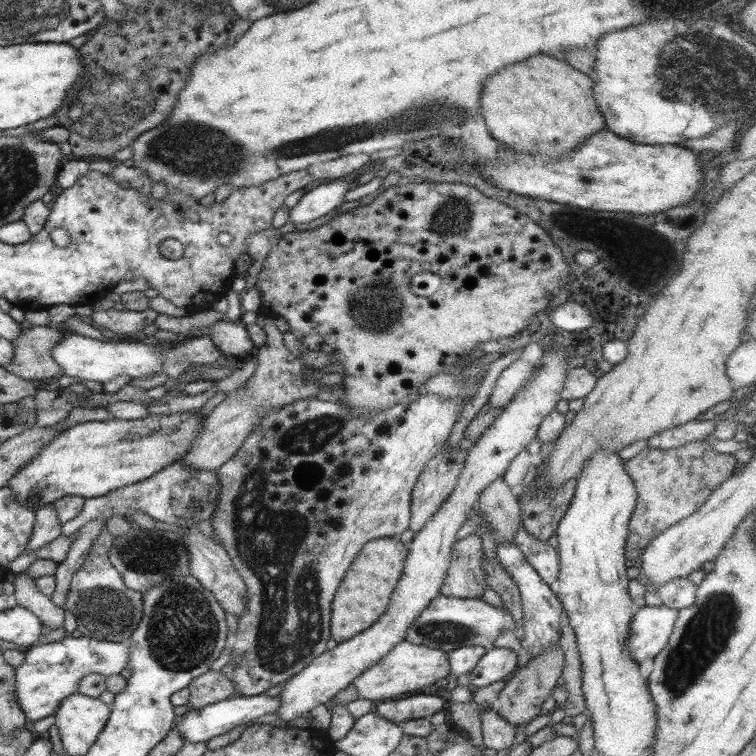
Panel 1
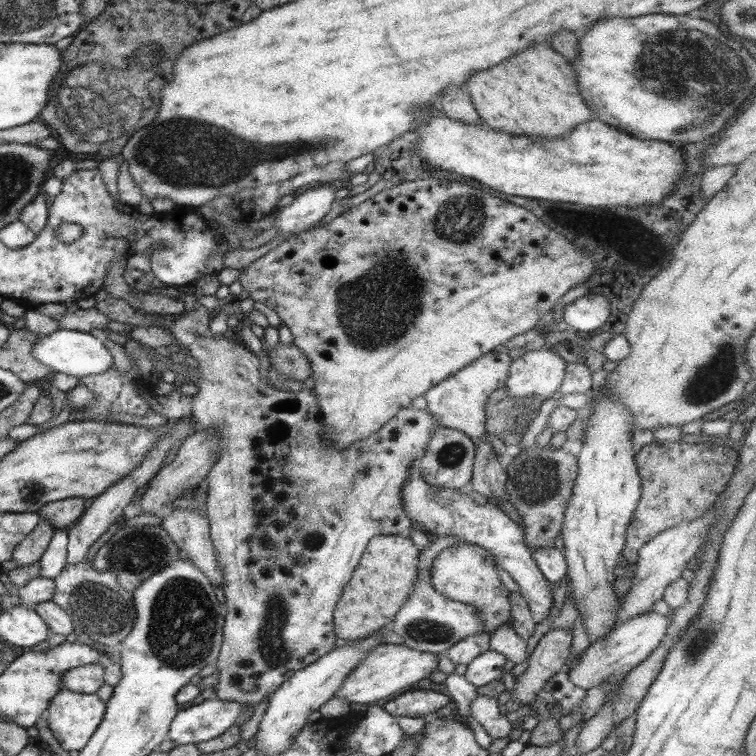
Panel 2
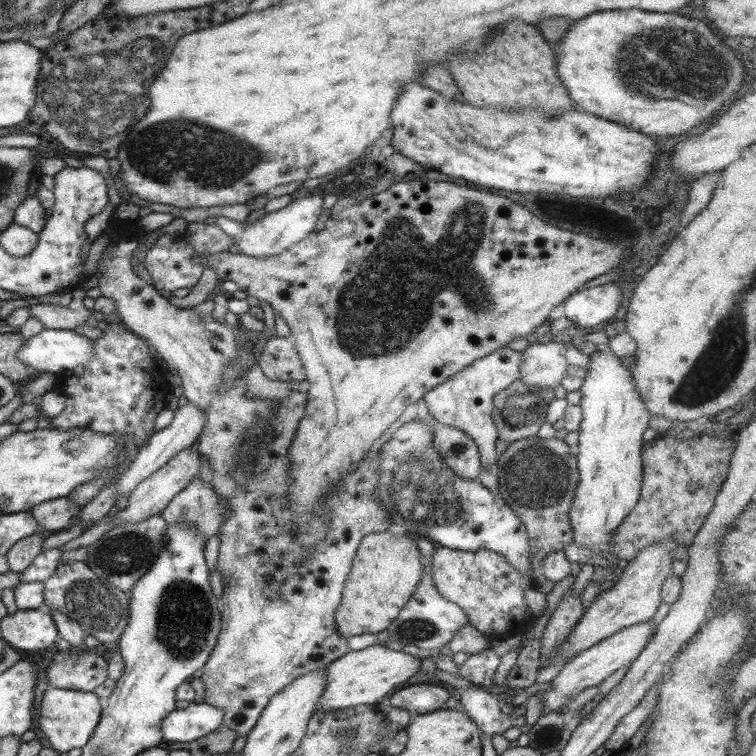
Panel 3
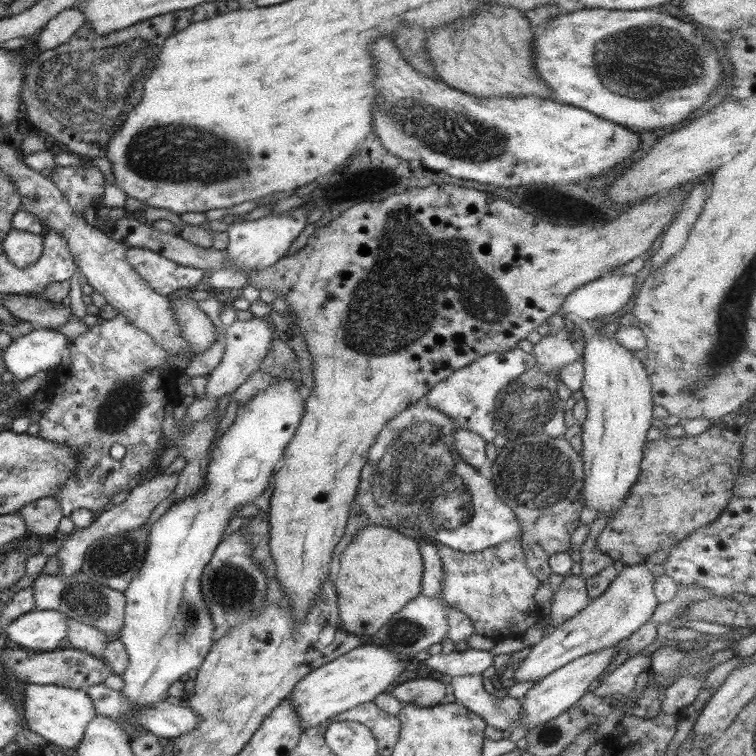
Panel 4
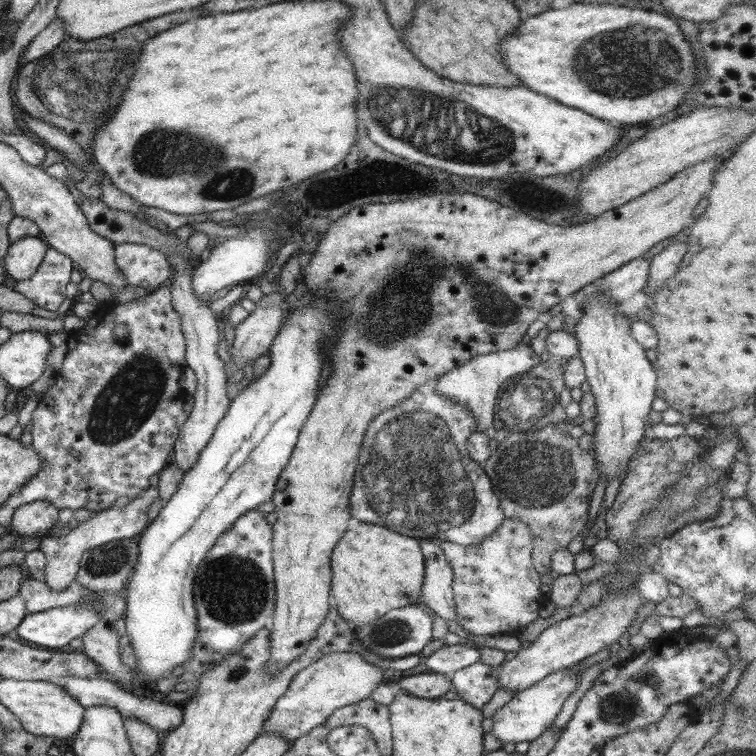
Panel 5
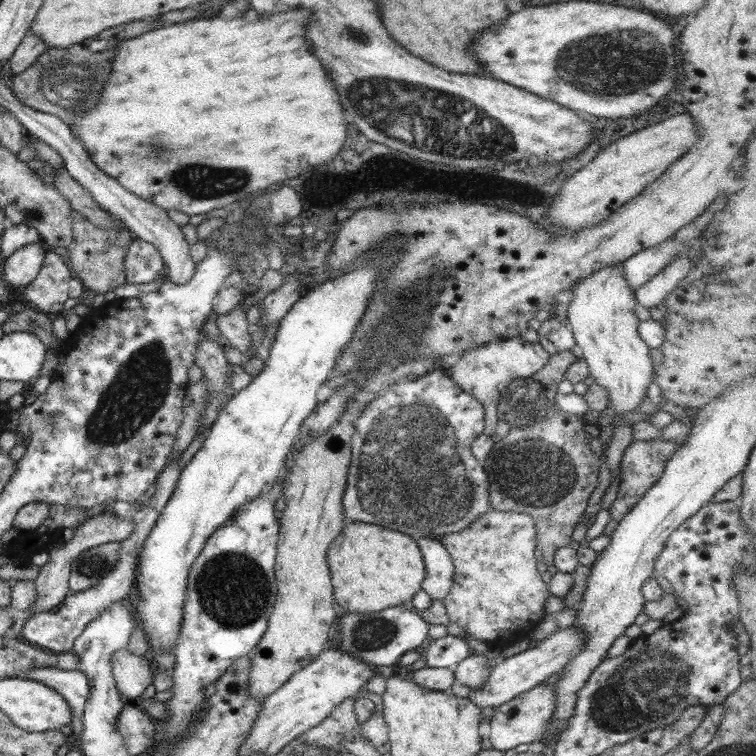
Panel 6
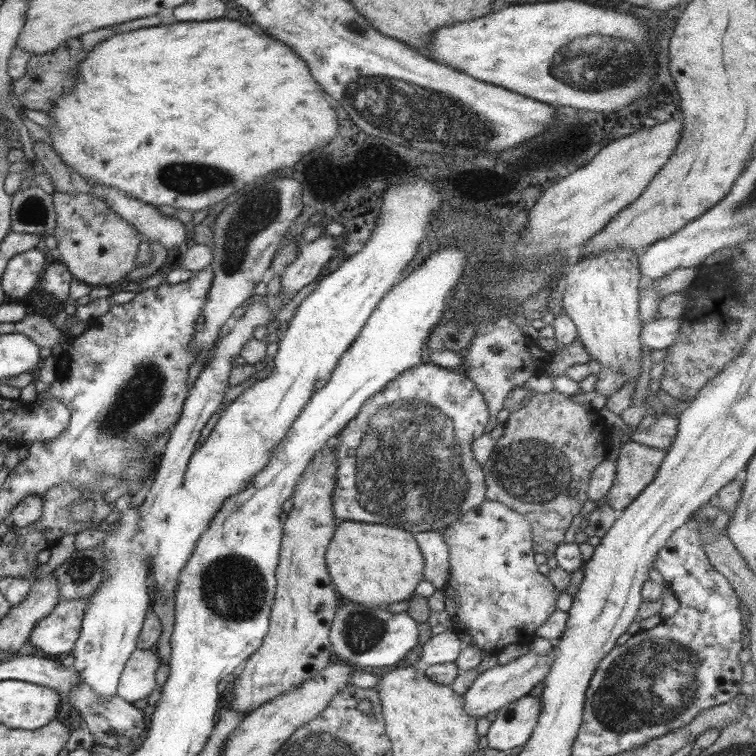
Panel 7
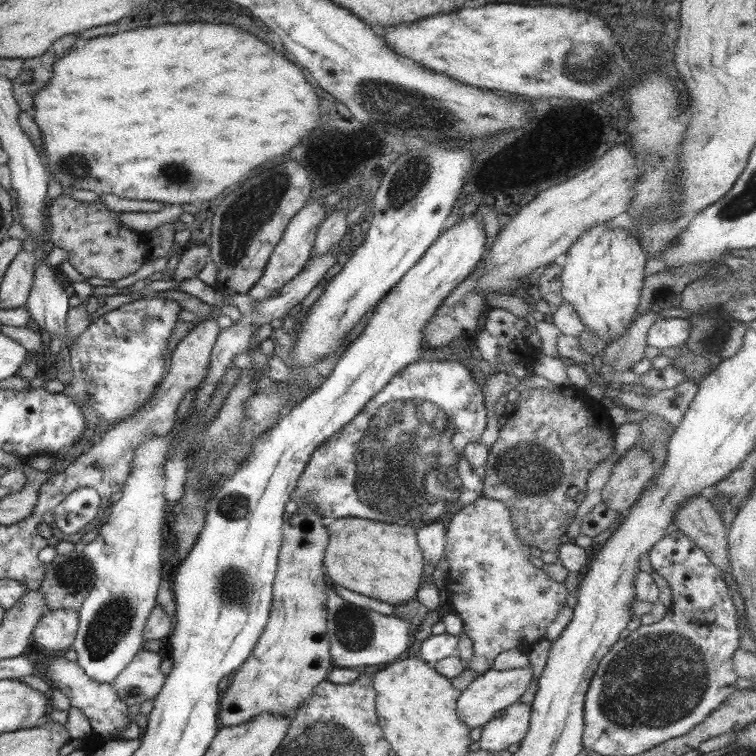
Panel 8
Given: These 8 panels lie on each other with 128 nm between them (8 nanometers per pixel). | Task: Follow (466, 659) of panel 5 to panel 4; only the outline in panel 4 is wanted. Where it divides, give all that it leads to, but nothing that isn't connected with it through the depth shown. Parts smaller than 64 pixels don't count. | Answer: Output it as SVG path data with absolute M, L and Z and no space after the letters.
M467 649L451 654L434 654L424 663L432 670L452 678L462 675L482 674L493 666L495 656L489 651Z

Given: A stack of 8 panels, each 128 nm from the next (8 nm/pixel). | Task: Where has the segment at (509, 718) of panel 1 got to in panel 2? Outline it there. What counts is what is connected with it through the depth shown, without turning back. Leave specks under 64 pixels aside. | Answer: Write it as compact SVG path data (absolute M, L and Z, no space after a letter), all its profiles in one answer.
M564 628L551 629L539 641L529 656L529 666L522 676L515 677L511 700L519 698L523 704L534 702L538 691L566 664L571 654L573 632Z

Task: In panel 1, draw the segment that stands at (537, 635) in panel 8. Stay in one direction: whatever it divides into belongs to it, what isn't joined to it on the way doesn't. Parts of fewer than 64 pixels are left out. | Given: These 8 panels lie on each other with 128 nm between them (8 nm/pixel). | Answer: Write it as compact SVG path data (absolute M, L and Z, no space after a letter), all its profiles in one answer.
M476 532L458 539L452 547L450 567L440 593L460 599L482 599L488 585L488 573L482 569L482 537Z

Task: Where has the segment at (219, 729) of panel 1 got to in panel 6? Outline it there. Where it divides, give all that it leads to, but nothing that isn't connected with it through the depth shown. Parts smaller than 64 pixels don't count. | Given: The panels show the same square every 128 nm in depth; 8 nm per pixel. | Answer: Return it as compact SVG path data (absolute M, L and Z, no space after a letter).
M34 668L25 672L24 679L42 682L62 695L72 710L71 726L80 740L80 735L84 731L82 720L84 706L86 706L90 689L92 689L87 676L77 669L69 672L58 668Z

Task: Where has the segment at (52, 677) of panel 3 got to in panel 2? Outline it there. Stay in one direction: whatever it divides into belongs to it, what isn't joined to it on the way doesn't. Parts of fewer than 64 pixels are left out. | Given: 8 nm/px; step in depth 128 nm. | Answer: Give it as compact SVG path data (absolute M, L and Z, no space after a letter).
M102 663L88 664L72 668L62 675L64 689L72 692L94 694L102 686L105 676L105 665Z

